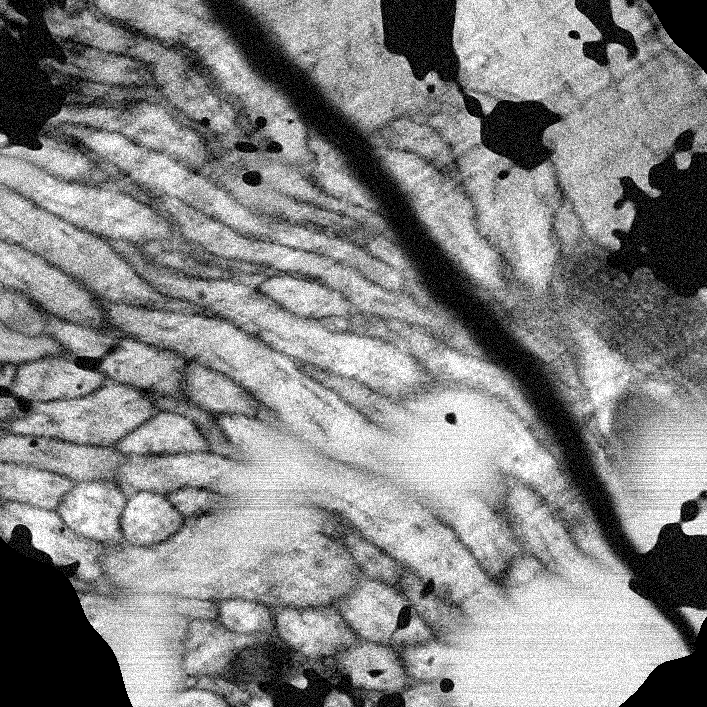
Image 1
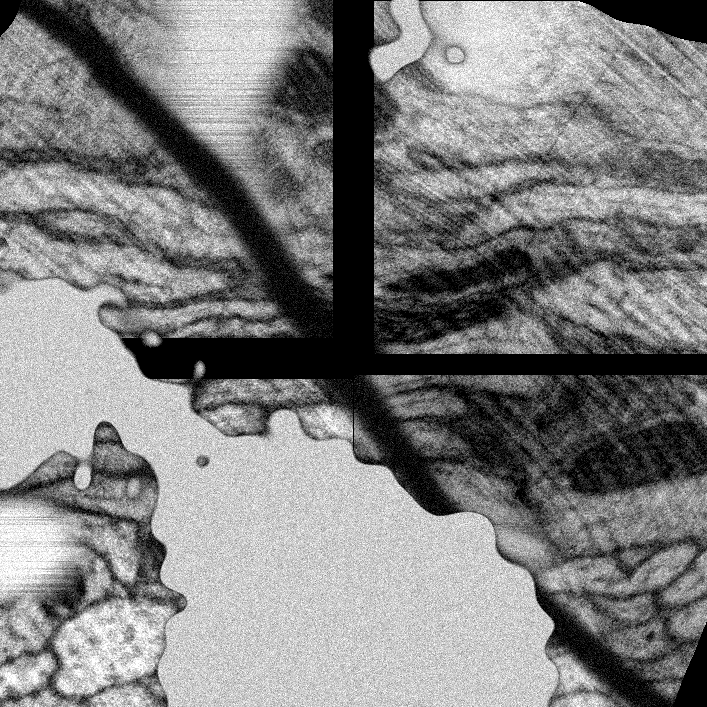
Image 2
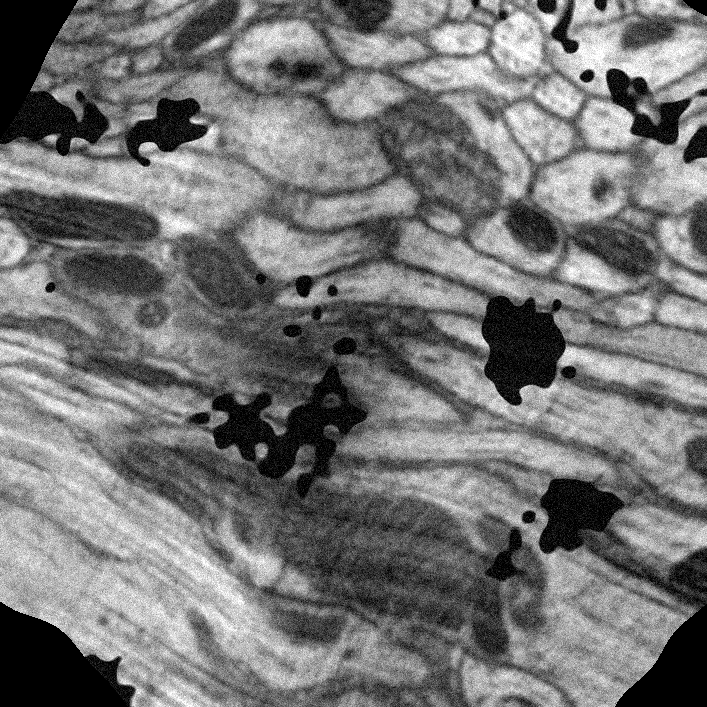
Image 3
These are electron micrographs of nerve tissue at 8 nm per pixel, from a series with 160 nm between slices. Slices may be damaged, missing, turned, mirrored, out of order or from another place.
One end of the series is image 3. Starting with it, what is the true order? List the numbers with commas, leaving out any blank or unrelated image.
3, 2, 1

